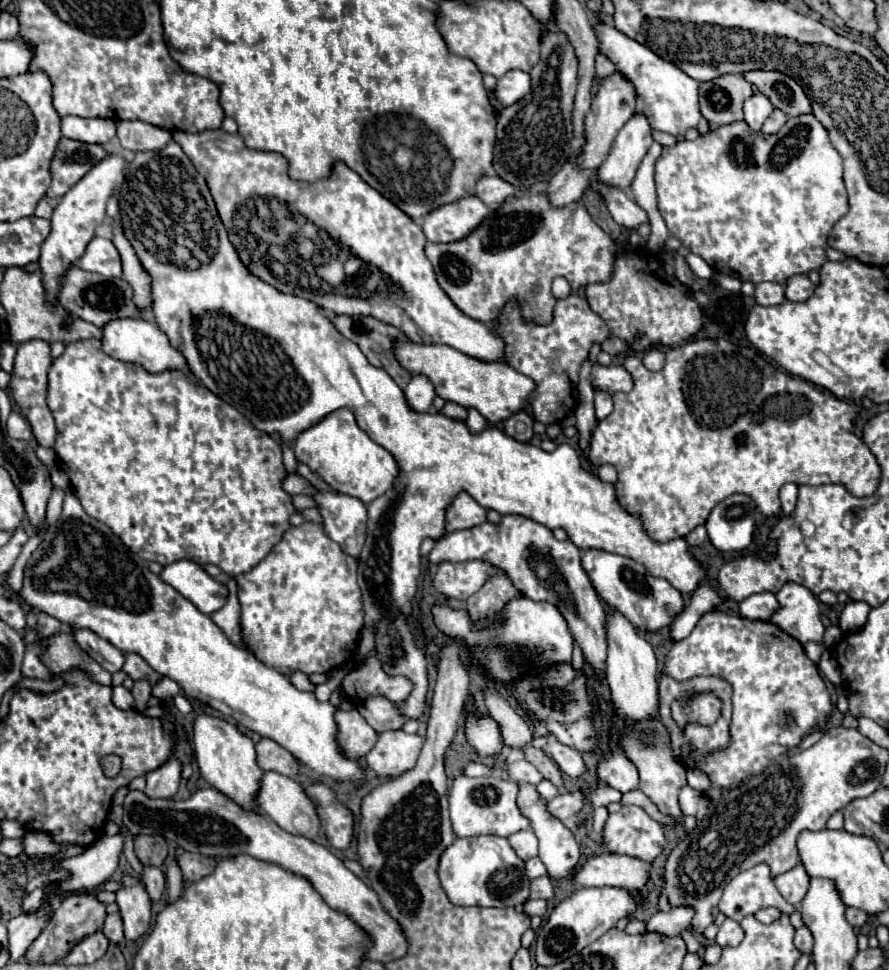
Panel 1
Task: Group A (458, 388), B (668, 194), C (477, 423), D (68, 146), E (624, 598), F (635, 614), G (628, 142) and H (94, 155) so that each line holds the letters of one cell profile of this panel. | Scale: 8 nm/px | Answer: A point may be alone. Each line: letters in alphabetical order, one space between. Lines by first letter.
A
B
C
D H
E F
G

